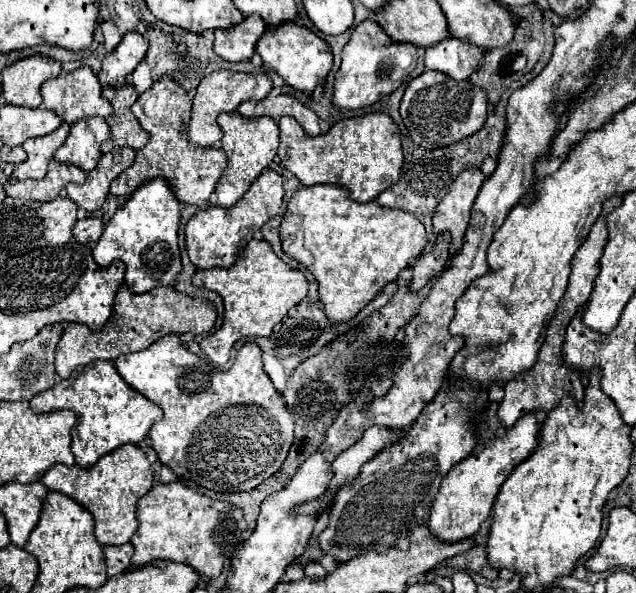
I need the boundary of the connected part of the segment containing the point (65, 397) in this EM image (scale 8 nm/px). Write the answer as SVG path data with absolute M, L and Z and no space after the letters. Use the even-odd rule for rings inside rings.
M95 360L87 366L79 366L67 380L61 380L53 388L39 392L31 402L33 412L53 412L69 408L77 414L77 428L73 428L71 452L75 462L83 468L95 464L103 454L127 444L141 442L149 428L163 418L161 408L125 384L115 366L107 360Z

